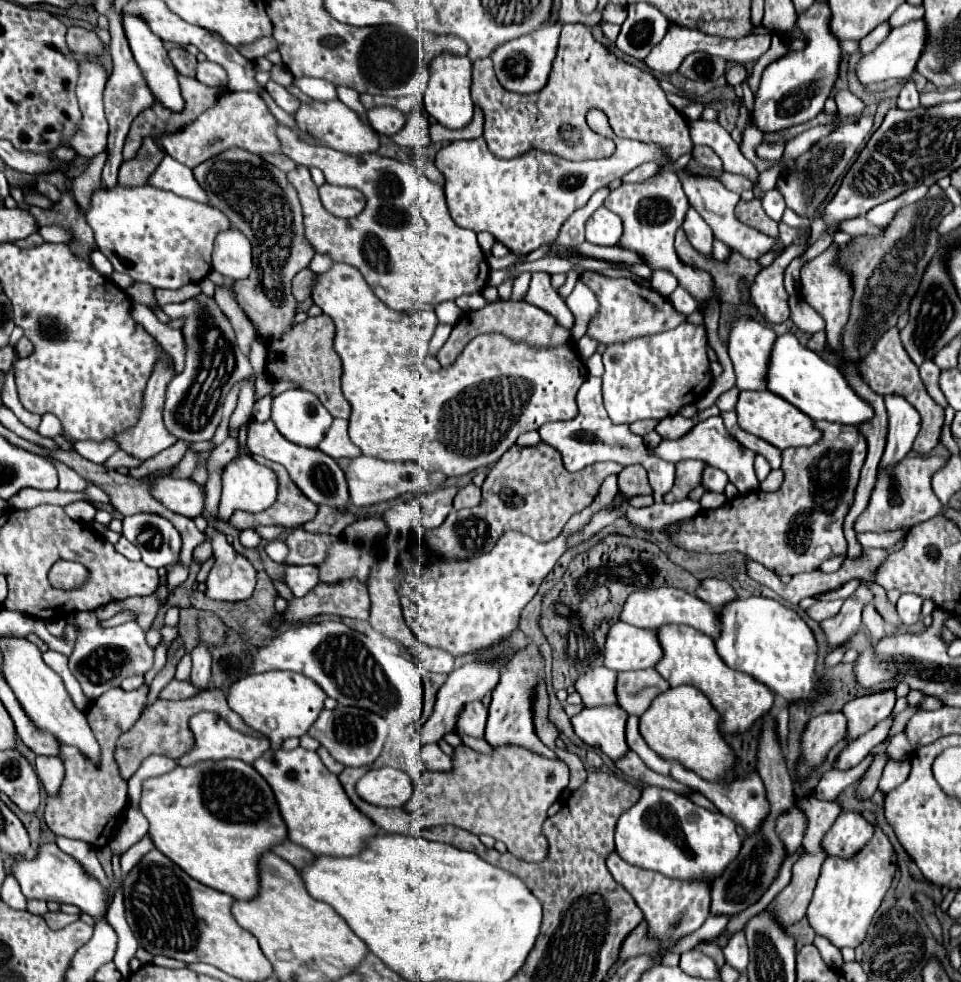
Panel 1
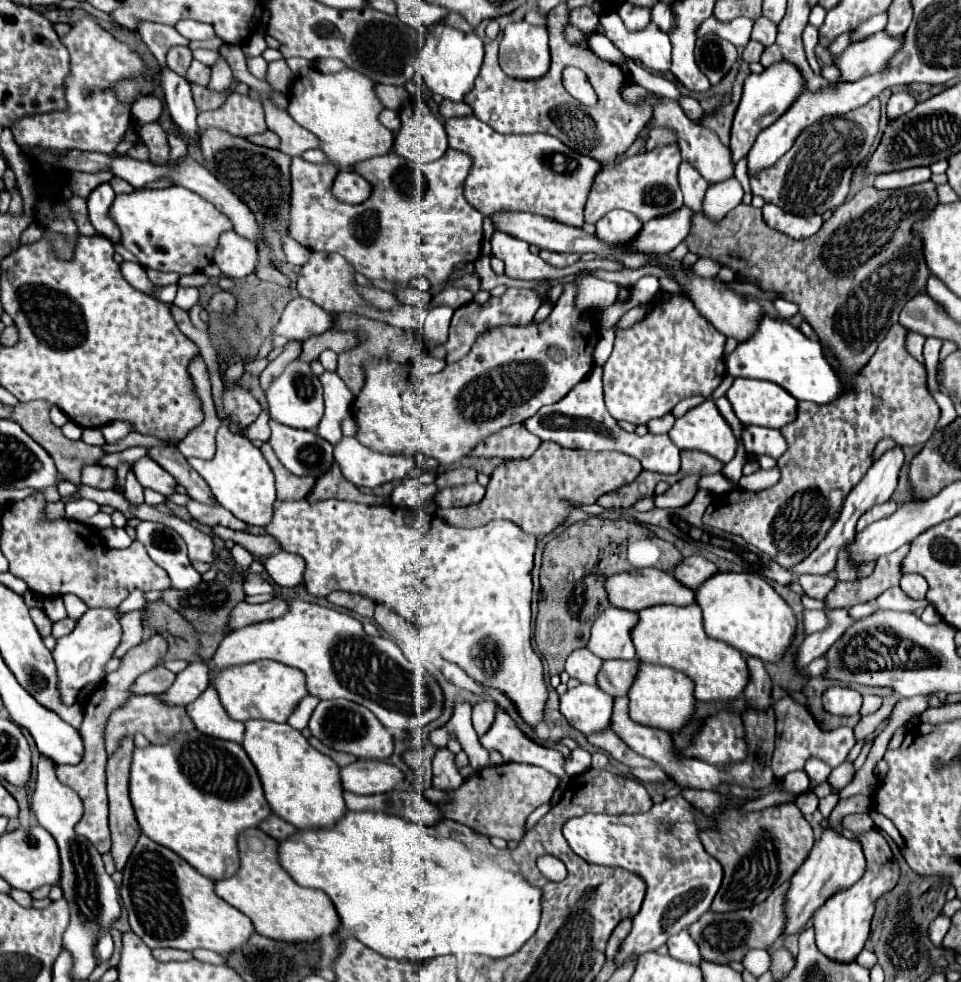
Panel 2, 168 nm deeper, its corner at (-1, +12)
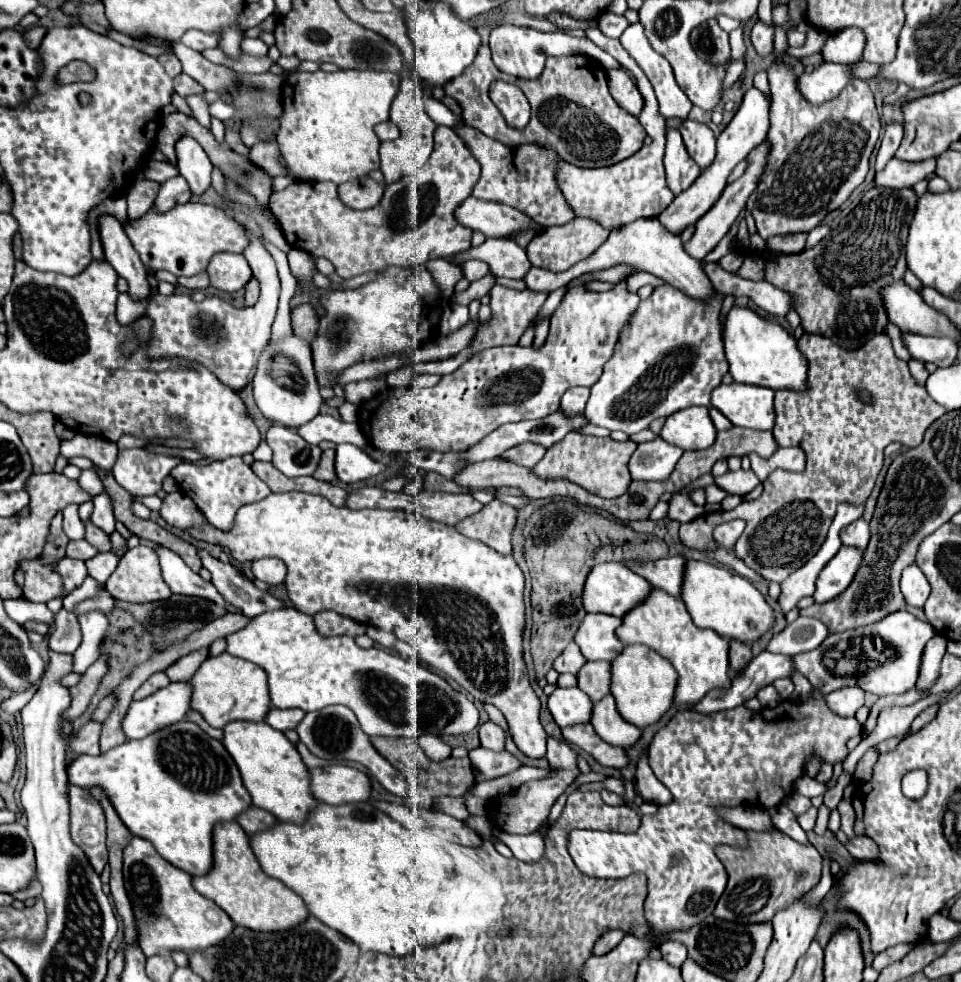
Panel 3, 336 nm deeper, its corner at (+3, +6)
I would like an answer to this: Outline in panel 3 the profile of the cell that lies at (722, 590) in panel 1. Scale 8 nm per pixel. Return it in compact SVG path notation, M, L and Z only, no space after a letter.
M664 557L658 561L648 563L628 563L632 571L642 575L646 581L650 581L654 587L672 593L674 597L680 597L682 583L684 583L684 571L686 571L686 559L684 557Z

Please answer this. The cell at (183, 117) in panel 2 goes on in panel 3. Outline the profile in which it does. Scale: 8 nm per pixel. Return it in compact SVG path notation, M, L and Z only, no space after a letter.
M182 135L176 141L176 155L178 155L178 171L188 181L192 193L200 195L210 185L212 163L200 143L194 141L190 135Z

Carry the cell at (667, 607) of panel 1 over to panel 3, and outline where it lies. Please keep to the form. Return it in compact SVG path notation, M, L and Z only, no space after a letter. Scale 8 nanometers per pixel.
M602 563L592 569L588 581L584 585L584 607L588 613L606 613L614 617L624 617L636 605L640 605L652 593L652 585L640 577L638 573L630 571L626 565L616 563Z

